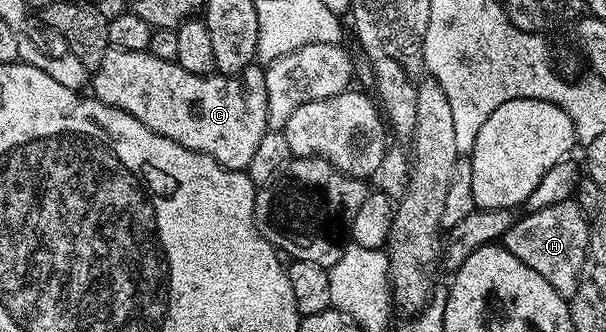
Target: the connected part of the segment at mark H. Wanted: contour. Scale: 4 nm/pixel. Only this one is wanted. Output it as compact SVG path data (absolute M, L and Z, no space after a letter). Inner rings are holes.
M575 199L558 202L558 206L546 206L542 210L534 210L517 219L502 244L518 258L518 262L526 262L530 270L542 274L554 290L565 298L572 297L578 290L578 282L582 274L582 266L586 262L588 242L590 239L590 220L584 211L576 205Z

